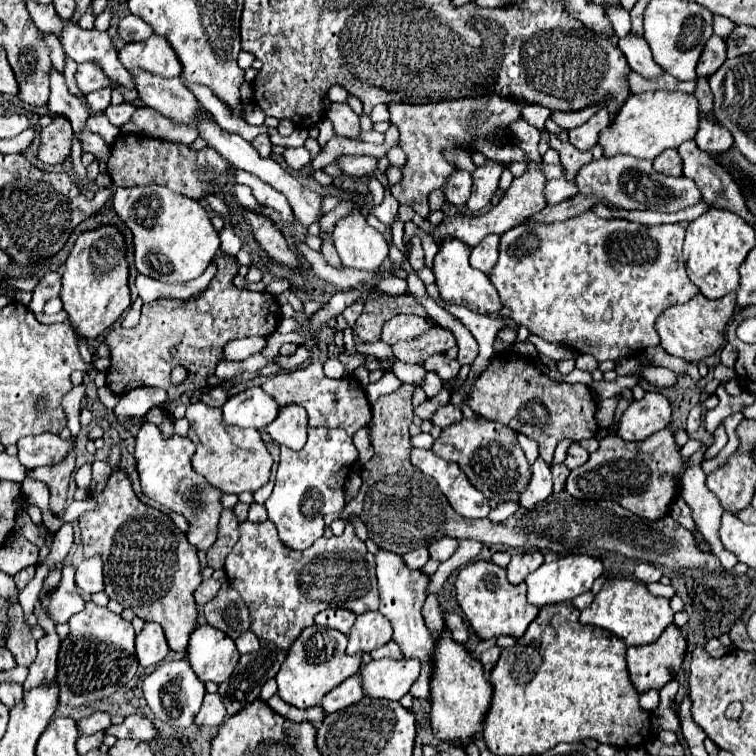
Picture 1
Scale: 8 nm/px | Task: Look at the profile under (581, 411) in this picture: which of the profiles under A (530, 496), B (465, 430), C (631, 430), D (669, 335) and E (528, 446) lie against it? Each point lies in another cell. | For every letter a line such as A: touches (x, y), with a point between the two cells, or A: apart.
A: touches (544, 460)
B: touches (499, 422)
C: apart
D: apart
E: touches (531, 439)

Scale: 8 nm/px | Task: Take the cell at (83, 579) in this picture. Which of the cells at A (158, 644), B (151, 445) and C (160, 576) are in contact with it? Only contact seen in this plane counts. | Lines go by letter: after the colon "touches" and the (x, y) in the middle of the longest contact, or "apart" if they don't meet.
A: apart
B: apart
C: touches (102, 569)

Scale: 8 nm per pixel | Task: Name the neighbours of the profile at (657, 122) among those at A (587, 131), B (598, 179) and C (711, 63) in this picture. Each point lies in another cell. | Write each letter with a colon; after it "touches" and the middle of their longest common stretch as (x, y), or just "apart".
A: touches (601, 130)
B: touches (629, 155)
C: apart

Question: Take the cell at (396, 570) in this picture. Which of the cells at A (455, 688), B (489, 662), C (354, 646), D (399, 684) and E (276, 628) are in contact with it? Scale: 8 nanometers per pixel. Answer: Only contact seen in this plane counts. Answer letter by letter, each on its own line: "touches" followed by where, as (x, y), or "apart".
A: touches (430, 667)
B: apart
C: touches (388, 620)
D: touches (419, 672)
E: touches (376, 581)

